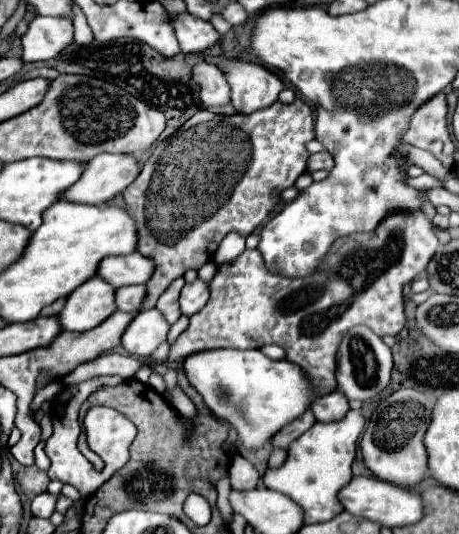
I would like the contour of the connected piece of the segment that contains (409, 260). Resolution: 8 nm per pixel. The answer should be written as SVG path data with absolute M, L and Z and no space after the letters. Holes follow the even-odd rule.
M394 212L386 216L374 232L354 232L338 238L328 254L320 260L318 268L304 278L286 278L266 268L260 250L246 248L236 260L218 268L210 282L210 300L206 306L190 318L190 326L170 346L168 362L182 362L188 354L212 348L262 348L266 344L278 344L286 350L286 360L300 366L306 378L312 382L316 394L324 396L336 388L336 350L340 336L352 326L364 324L378 336L396 336L406 322L402 288L418 274L422 274L438 248L438 238L432 232L432 224L422 212ZM348 238L356 240L356 248L348 248Z

